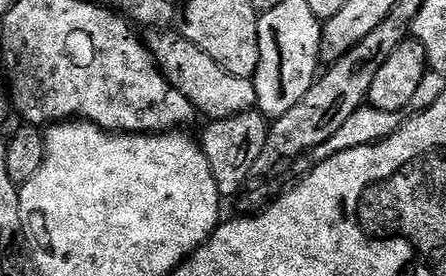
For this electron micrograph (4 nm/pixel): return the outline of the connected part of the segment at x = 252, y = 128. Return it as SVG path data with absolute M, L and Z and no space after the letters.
M256 110L235 114L231 118L211 120L204 125L205 133L199 136L203 154L207 158L207 166L211 166L211 178L215 178L215 186L222 197L233 196L254 175L253 167L263 154L263 146L267 146L267 134L270 121Z

